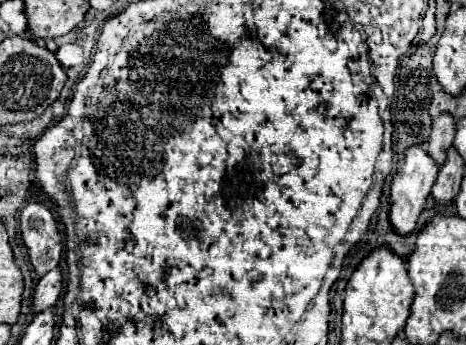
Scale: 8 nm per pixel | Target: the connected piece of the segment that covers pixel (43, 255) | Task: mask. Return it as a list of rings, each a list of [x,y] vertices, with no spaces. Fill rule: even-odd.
[[[28,203],[24,209],[22,209],[22,215],[20,215],[20,231],[22,231],[22,241],[24,245],[28,247],[28,255],[30,255],[30,261],[34,265],[34,271],[38,273],[38,277],[42,277],[44,273],[48,273],[50,269],[54,269],[60,259],[62,259],[62,235],[60,235],[60,223],[58,223],[58,217],[56,213],[42,205],[42,203]]]

